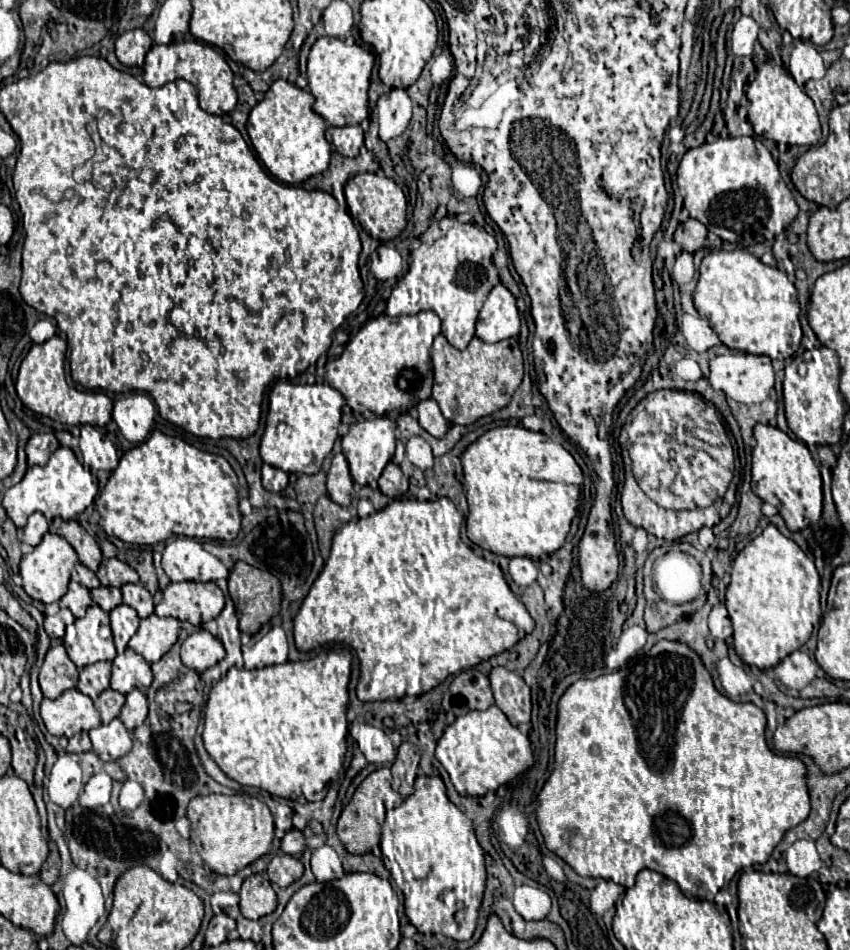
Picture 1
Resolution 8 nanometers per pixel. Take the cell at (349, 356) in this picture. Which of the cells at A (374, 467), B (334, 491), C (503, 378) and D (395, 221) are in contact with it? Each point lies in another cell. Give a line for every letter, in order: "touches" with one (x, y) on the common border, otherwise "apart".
A: touches (374, 416)
B: apart
C: touches (431, 362)
D: apart

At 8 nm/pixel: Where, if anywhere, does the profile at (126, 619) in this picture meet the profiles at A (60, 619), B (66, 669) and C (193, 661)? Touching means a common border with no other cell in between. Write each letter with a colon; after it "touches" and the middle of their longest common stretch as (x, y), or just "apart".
A: apart
B: apart
C: apart

